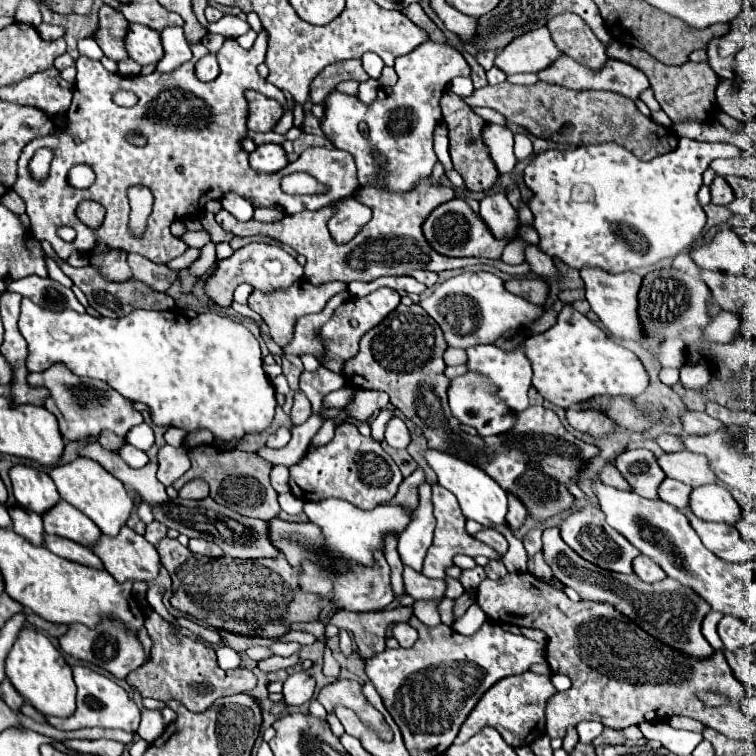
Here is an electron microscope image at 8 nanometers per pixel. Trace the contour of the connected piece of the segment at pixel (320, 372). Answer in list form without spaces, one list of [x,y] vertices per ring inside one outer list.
[[[319,367],[315,373],[303,371],[301,373],[301,381],[299,387],[301,391],[307,395],[307,399],[311,401],[313,413],[323,409],[323,397],[331,391],[337,391],[345,385],[345,379],[341,375],[335,375],[333,371],[329,371],[327,367]]]

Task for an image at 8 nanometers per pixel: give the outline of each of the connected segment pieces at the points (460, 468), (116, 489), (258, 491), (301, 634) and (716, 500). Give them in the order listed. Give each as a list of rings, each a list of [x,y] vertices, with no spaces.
[[[427,449],[423,455],[425,455],[427,463],[431,465],[431,469],[437,473],[439,485],[445,487],[447,491],[451,491],[457,497],[457,501],[461,505],[461,511],[467,519],[473,519],[487,529],[507,525],[507,519],[505,519],[505,515],[507,515],[507,491],[503,491],[497,481],[493,481],[479,467],[473,467],[471,463],[465,463],[457,457],[447,455],[447,453]]]
[[[79,457],[67,465],[53,467],[53,471],[49,475],[57,485],[61,499],[65,499],[73,507],[77,507],[81,513],[85,513],[101,529],[103,535],[115,537],[135,509],[135,501],[127,493],[125,485],[119,479],[115,479],[111,473],[107,473],[99,463],[95,463],[87,457]]]
[[[199,445],[199,447],[189,449],[189,459],[191,459],[189,471],[183,473],[173,483],[173,487],[177,491],[193,479],[203,479],[211,487],[211,497],[219,505],[229,507],[235,513],[243,513],[247,517],[257,517],[257,519],[265,519],[265,521],[271,521],[273,517],[277,517],[281,513],[279,501],[277,501],[279,495],[271,487],[271,481],[269,481],[269,471],[273,465],[269,461],[257,457],[257,453],[245,453],[239,449],[223,451],[213,445]]]
[[[294,630],[282,636],[280,640],[282,642],[288,642],[288,637],[293,637],[293,640],[300,643],[301,645],[307,644],[308,640],[309,641],[313,640],[312,642],[316,640],[315,636],[310,633],[307,633],[305,631],[294,631]]]
[[[717,483],[693,489],[689,507],[703,521],[715,521],[727,525],[735,525],[739,521],[739,515],[743,515],[743,509],[731,497],[731,493]]]

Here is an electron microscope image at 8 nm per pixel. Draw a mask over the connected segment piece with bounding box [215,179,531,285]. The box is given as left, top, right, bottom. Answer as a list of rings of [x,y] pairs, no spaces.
[[[425,179],[419,183],[419,187],[415,187],[413,191],[407,193],[389,193],[383,191],[379,185],[367,185],[367,187],[359,187],[353,195],[357,201],[365,203],[371,207],[373,217],[371,221],[349,241],[349,243],[335,243],[335,239],[331,239],[331,233],[327,227],[328,220],[335,213],[332,207],[324,207],[319,211],[301,211],[295,215],[285,215],[281,221],[275,223],[259,223],[255,219],[241,223],[237,221],[229,211],[221,211],[215,219],[217,223],[225,229],[231,231],[239,237],[251,237],[251,235],[267,235],[279,243],[285,243],[289,247],[293,247],[299,255],[303,255],[307,259],[305,265],[305,277],[311,283],[327,283],[327,281],[375,281],[379,277],[387,277],[387,275],[409,275],[415,269],[427,269],[427,271],[445,271],[445,269],[463,269],[475,263],[491,263],[497,269],[509,273],[509,275],[525,275],[529,273],[529,265],[521,263],[521,265],[507,265],[501,259],[497,261],[483,261],[483,259],[455,259],[455,257],[445,257],[439,255],[425,239],[423,235],[423,219],[427,219],[427,215],[451,201],[455,197],[455,191],[451,187],[445,185],[433,185],[431,179]]]

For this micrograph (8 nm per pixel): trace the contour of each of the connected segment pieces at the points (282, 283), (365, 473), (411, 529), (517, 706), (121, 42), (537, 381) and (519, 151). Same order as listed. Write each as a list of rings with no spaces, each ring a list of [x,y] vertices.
[[[249,243],[241,249],[237,249],[231,257],[217,261],[215,271],[205,279],[205,293],[219,307],[231,307],[233,291],[241,283],[249,283],[253,289],[271,293],[277,289],[287,289],[299,279],[303,279],[303,267],[287,251],[283,251],[281,247],[275,247],[275,245]]]
[[[355,423],[339,425],[335,429],[335,437],[327,445],[321,447],[309,445],[303,459],[289,467],[289,473],[291,491],[295,491],[295,485],[305,491],[305,493],[295,491],[295,497],[303,501],[337,497],[353,503],[359,509],[375,509],[377,505],[391,501],[397,493],[399,483],[403,481],[397,463],[383,451],[381,441],[373,437],[363,437]]]
[[[423,483],[419,487],[419,507],[413,511],[413,521],[399,535],[397,551],[403,565],[415,571],[423,569],[425,553],[433,541],[433,529],[435,529],[435,517],[431,507],[431,485]]]
[[[525,671],[521,675],[501,679],[495,683],[495,687],[491,687],[491,691],[487,691],[487,695],[483,695],[483,699],[479,699],[479,705],[475,705],[475,711],[471,711],[471,715],[465,719],[455,743],[463,745],[483,727],[493,727],[511,747],[531,745],[545,731],[545,703],[553,693],[557,693],[557,689],[553,687],[549,675]]]
[[[103,5],[99,9],[99,27],[97,27],[97,43],[103,49],[105,57],[121,63],[129,59],[125,49],[125,37],[127,37],[127,19],[123,19],[121,11],[115,11],[113,7]]]
[[[565,305],[557,323],[545,333],[531,335],[525,343],[527,357],[533,365],[533,387],[557,407],[571,407],[597,395],[637,397],[649,387],[649,373],[641,359],[627,347],[615,343],[585,315]]]
[[[515,135],[515,157],[517,161],[525,161],[533,155],[533,143],[525,135]]]

